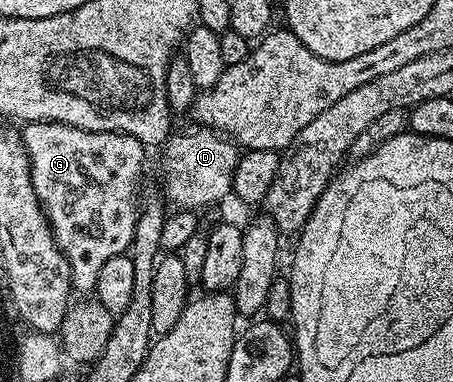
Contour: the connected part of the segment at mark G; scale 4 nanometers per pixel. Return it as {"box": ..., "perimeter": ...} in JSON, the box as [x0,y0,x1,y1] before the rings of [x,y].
{"box":[22,121,145,295],"perimeter":[[[33,121],[22,130],[23,145],[31,160],[31,178],[37,199],[47,213],[47,222],[59,244],[59,250],[71,268],[72,290],[87,295],[94,290],[101,267],[117,255],[127,253],[135,234],[135,184],[143,173],[145,146],[127,133],[90,133],[56,121]]]}

